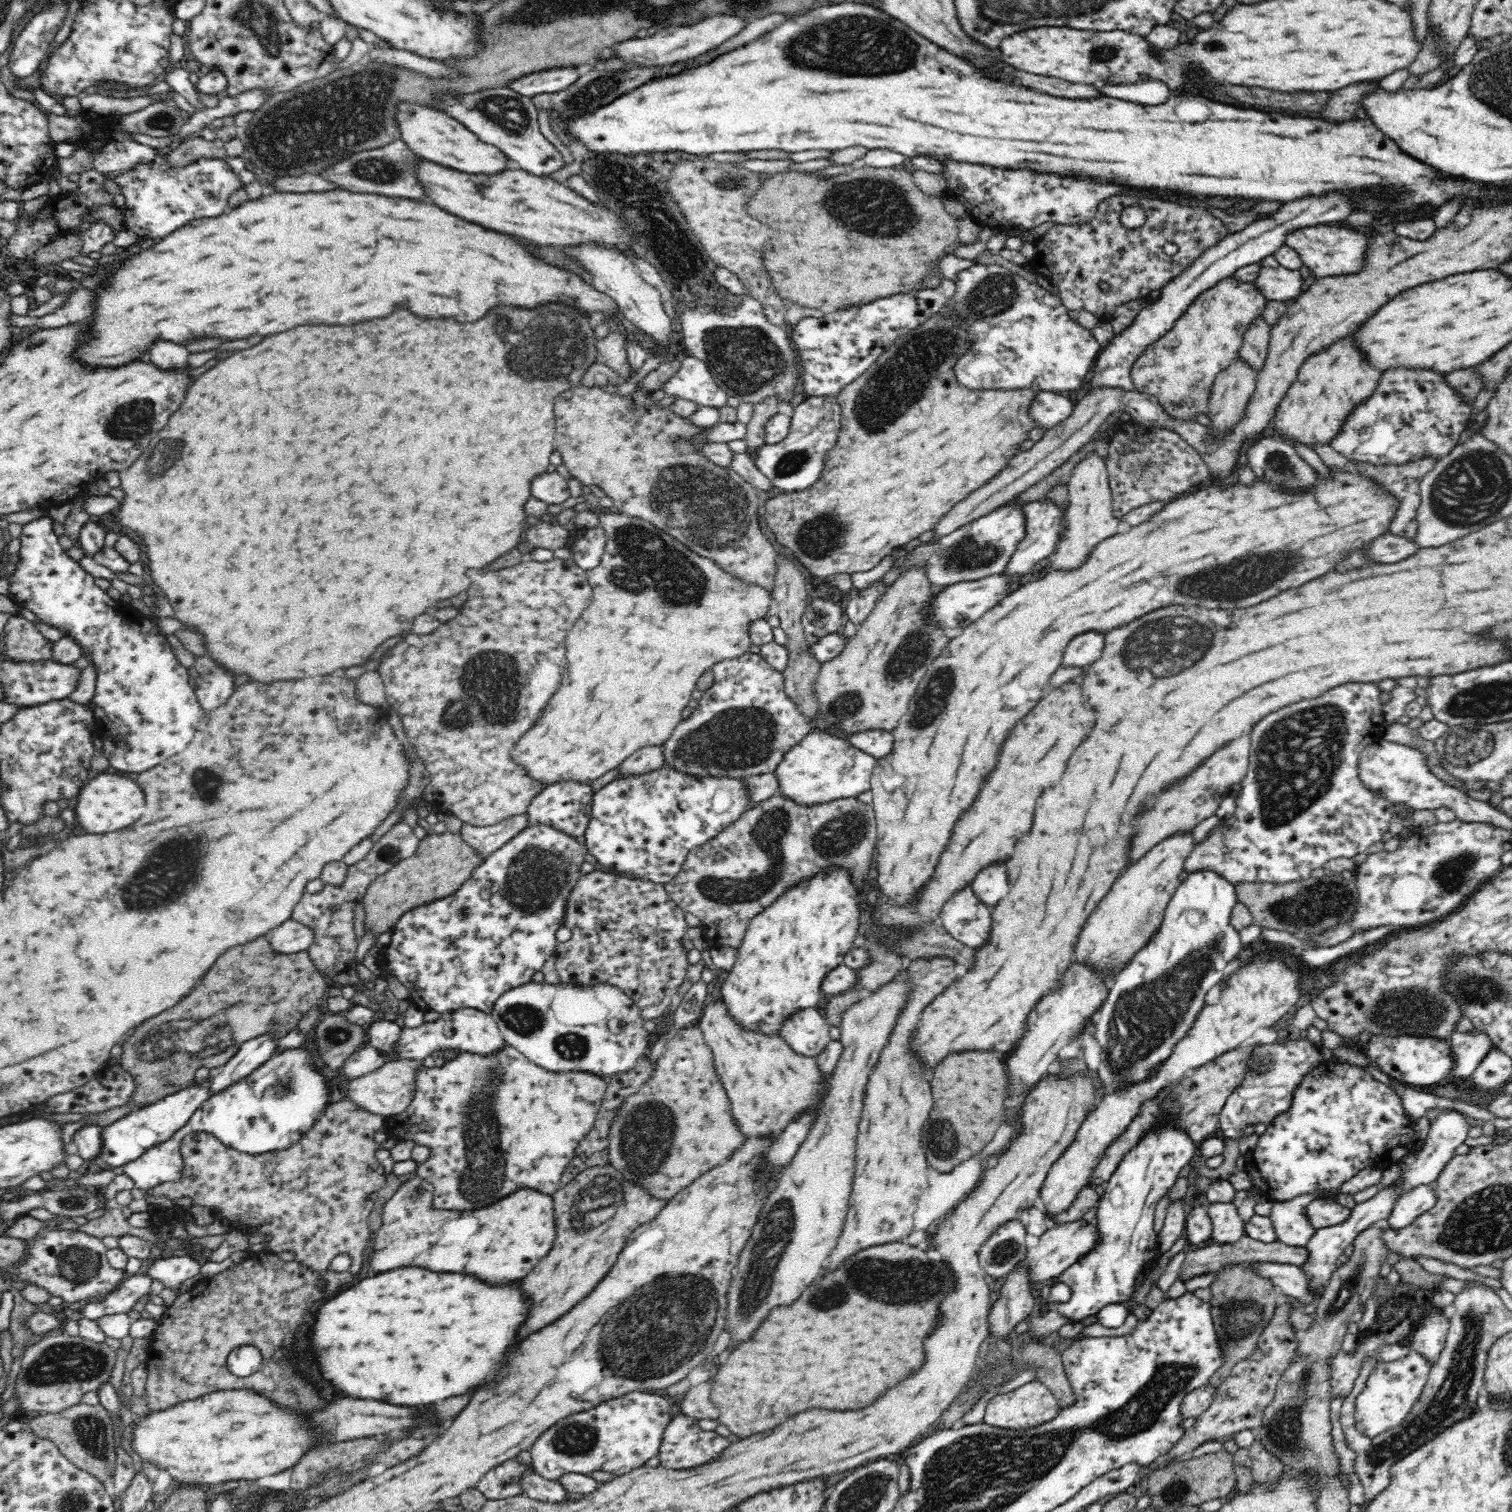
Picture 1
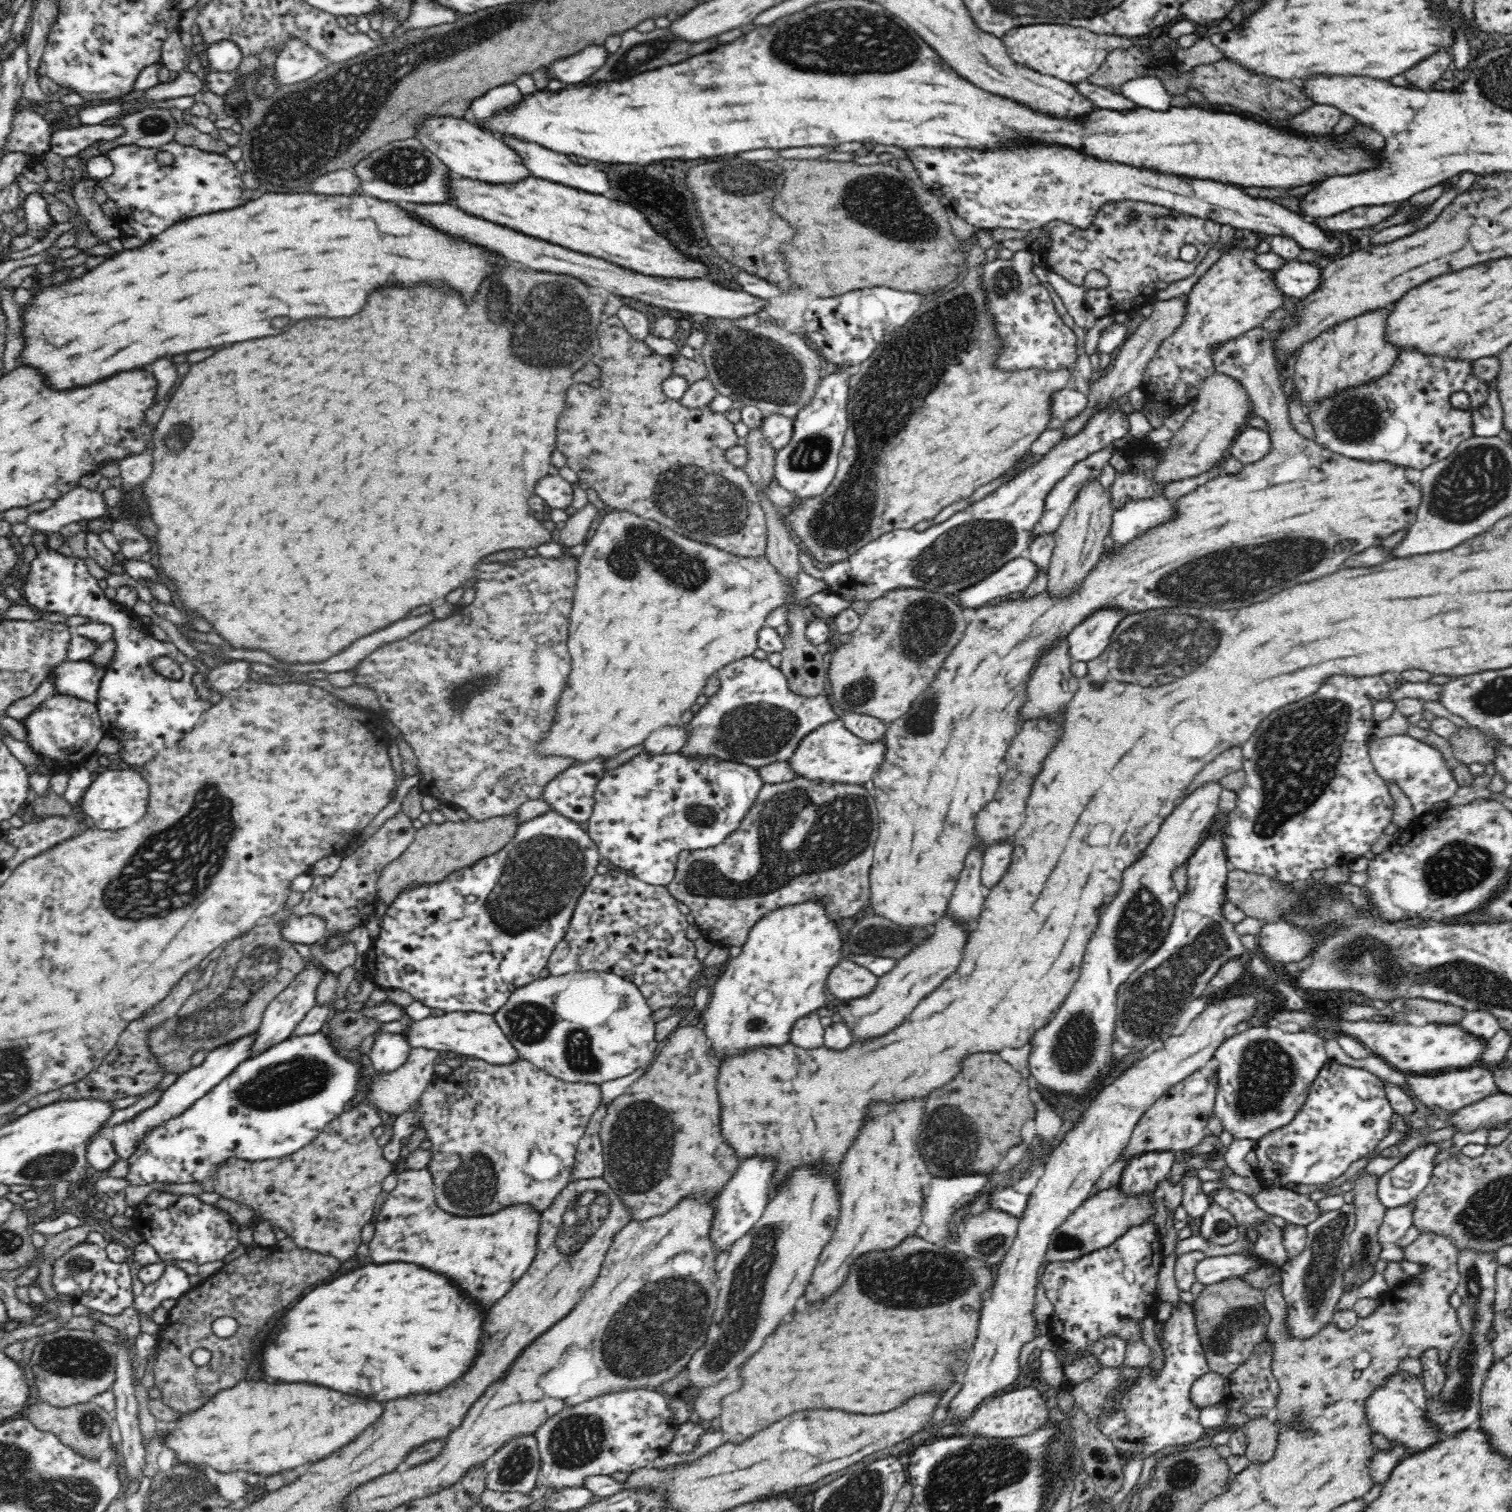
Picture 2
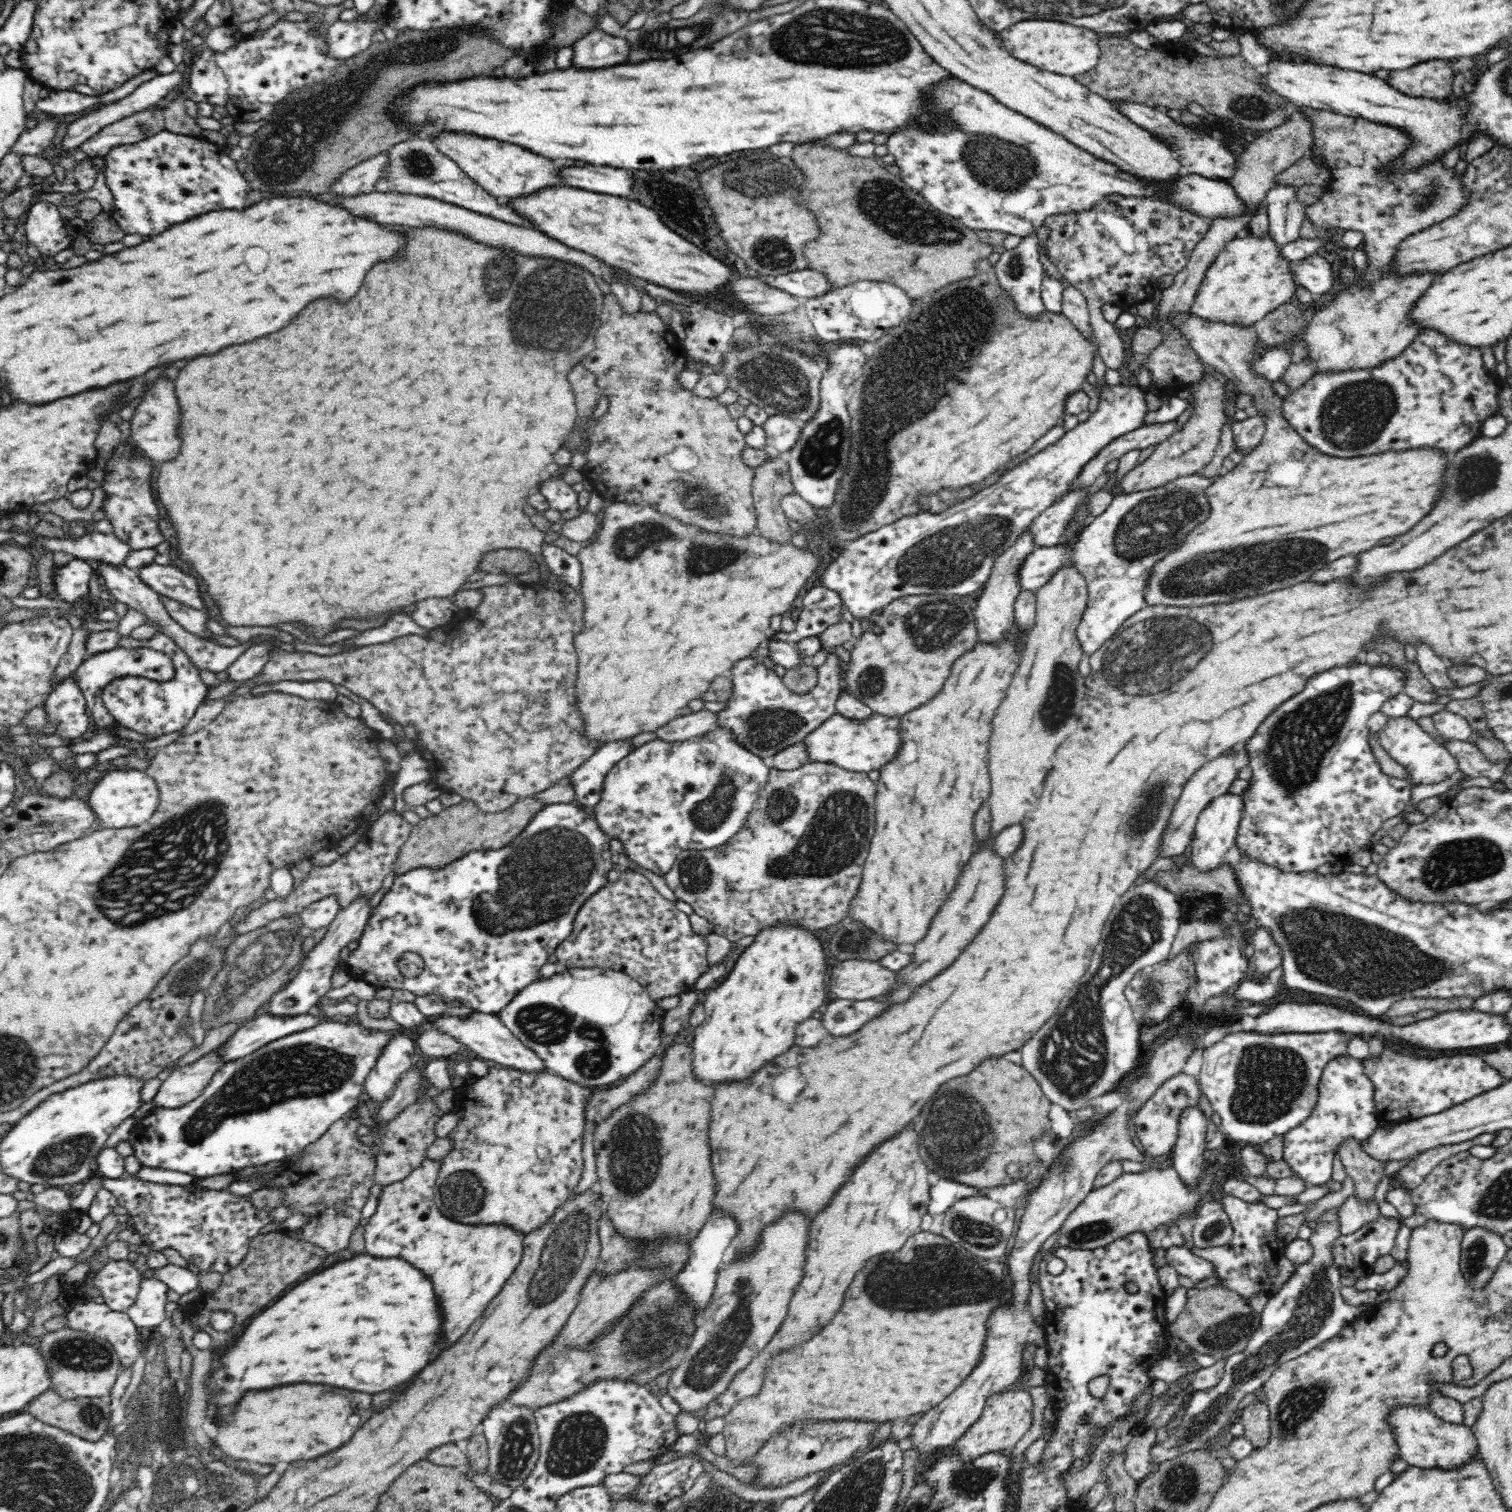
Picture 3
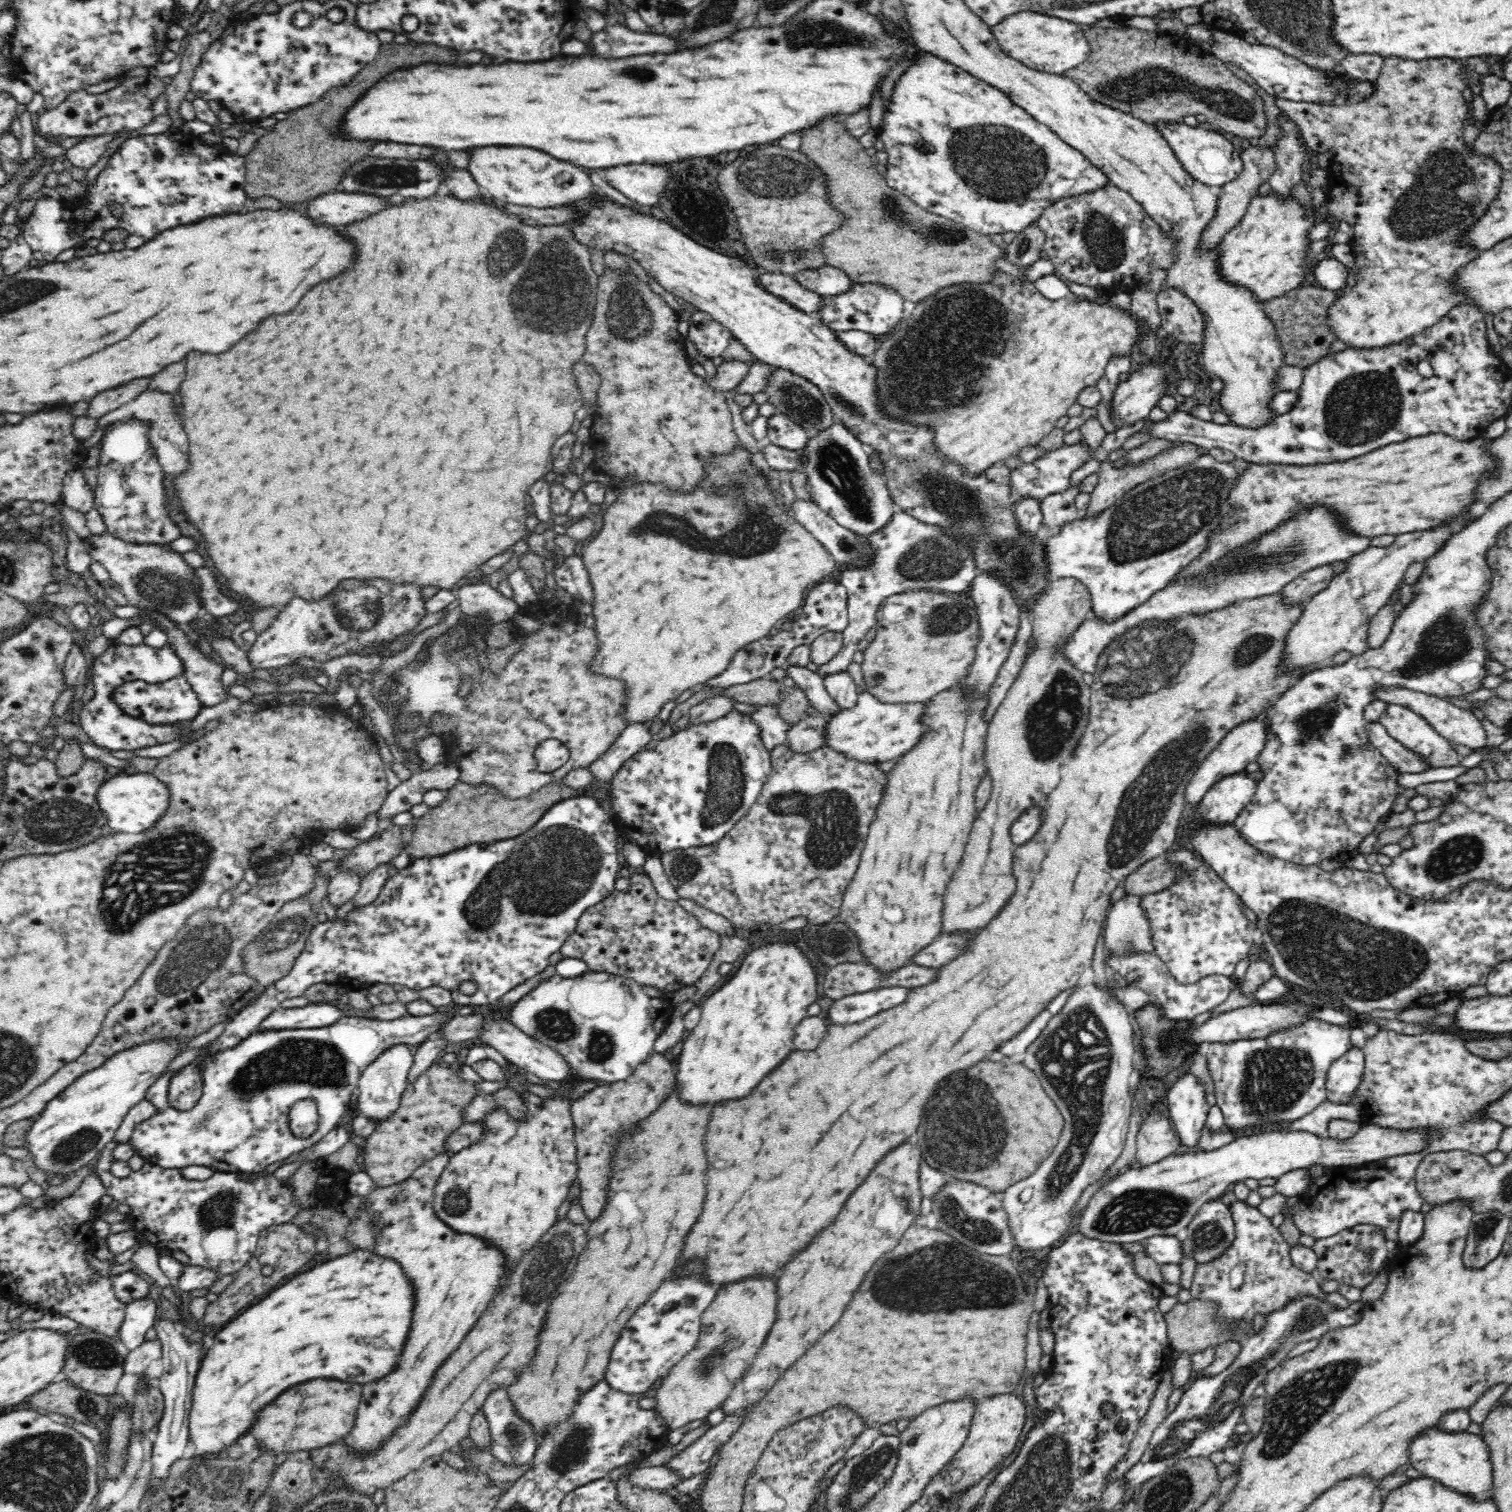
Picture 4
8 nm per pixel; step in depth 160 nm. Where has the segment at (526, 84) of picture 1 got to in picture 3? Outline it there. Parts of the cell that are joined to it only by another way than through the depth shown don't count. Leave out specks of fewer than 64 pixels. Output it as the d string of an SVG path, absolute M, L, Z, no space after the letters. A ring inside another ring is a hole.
M598 28L579 39L572 50L574 68L606 68L624 62L628 44L623 37L614 38Z

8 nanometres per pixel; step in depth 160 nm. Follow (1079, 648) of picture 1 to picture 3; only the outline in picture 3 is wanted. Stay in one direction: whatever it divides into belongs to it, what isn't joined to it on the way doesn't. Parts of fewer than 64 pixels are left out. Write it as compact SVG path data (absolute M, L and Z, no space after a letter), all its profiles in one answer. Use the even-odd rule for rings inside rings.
M1140 449L1131 450L1118 460L1115 484L1118 494L1114 494L1105 512L1096 516L1069 547L1035 548L1018 568L1018 583L1023 593L1034 593L1042 588L1066 562L1073 562L1079 568L1087 580L1087 604L1076 628L1076 637L1080 649L1088 656L1114 636L1135 612L1146 607L1144 584L1156 560L1172 552L1172 548L1176 548L1176 544L1180 544L1180 540L1184 540L1200 520L1208 518L1204 490L1214 482L1214 478L1203 478L1198 473L1183 476L1160 488L1123 492L1119 488L1122 478L1135 468L1141 454Z

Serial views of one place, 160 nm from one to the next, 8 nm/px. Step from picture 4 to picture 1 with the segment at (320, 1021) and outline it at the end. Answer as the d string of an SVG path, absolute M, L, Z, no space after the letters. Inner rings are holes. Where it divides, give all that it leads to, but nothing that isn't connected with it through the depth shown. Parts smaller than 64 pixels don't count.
M192 1083L189 1087L180 1089L173 1095L165 1096L154 1104L131 1110L114 1123L101 1128L102 1147L92 1159L98 1159L109 1168L123 1167L140 1158L148 1148L160 1145L174 1136L174 1133L188 1122L208 1098L210 1098L210 1093L208 1093L207 1084L198 1087L196 1083Z

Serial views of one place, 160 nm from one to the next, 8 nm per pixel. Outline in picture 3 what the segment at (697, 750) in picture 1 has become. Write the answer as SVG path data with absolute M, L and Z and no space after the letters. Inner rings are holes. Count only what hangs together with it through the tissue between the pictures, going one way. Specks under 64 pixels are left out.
M831 654L826 664L817 669L819 674L817 685L807 693L799 694L785 685L782 676L764 666L759 658L750 656L737 661L726 673L732 686L730 686L730 696L726 700L725 708L716 712L716 726L728 729L736 744L768 761L781 750L802 743L810 732L837 713L835 704L842 692L842 662L839 662L836 655Z

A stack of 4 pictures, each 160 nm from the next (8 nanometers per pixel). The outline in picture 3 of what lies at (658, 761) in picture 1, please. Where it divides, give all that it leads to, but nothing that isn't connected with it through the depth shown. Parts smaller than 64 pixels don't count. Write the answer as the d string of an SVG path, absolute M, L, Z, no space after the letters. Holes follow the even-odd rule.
M704 708L697 713L676 717L654 733L656 733L656 738L662 741L684 742L701 737L716 727L716 713Z

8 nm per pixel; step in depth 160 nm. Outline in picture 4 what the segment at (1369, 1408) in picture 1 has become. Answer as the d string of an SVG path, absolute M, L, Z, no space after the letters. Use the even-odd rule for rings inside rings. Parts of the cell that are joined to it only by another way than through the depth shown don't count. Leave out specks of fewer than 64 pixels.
M1436 1426L1412 1438L1408 1446L1408 1464L1422 1476L1436 1479L1438 1483L1472 1498L1493 1497L1493 1473L1488 1447L1480 1434L1446 1432Z

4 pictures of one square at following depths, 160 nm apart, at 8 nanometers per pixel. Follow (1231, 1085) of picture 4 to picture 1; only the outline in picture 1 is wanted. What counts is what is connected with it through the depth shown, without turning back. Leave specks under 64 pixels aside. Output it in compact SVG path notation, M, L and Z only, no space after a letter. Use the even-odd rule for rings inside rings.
M1288 1034L1282 1036L1277 1043L1256 1047L1242 1084L1235 1088L1222 1107L1217 1135L1222 1139L1239 1141L1248 1126L1254 1126L1258 1122L1270 1124L1270 1120L1290 1108L1294 1088L1322 1061L1320 1050L1311 1041L1304 1041L1299 1037L1292 1038Z

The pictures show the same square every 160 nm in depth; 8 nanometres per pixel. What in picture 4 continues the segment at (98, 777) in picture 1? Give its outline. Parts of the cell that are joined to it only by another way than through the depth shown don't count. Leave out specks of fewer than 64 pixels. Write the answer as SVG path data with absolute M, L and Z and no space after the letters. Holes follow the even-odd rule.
M127 771L112 773L96 792L100 810L108 817L108 826L115 832L136 833L154 826L170 804L168 787L150 773Z

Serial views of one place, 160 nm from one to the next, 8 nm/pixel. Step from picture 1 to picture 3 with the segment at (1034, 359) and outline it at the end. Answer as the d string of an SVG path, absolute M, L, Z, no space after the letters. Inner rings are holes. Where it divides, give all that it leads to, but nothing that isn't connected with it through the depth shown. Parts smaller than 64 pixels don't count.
M1035 233L1026 236L1016 248L1006 249L1001 254L1000 259L993 264L998 286L1004 290L1004 294L1008 295L1008 298L1012 299L1018 312L1022 313L1028 321L1035 321L1039 319L1040 315L1048 311L1041 297L1042 274L1045 273L1045 270L1040 263L1038 240Z

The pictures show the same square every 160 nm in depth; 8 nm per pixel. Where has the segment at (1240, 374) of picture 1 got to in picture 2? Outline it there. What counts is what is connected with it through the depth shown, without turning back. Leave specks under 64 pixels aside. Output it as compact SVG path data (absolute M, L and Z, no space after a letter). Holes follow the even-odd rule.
M1216 371L1203 380L1204 386L1193 402L1194 414L1186 420L1168 441L1164 460L1155 472L1156 482L1174 482L1208 472L1224 454L1228 454L1234 439L1248 425L1253 415L1250 398L1235 378Z

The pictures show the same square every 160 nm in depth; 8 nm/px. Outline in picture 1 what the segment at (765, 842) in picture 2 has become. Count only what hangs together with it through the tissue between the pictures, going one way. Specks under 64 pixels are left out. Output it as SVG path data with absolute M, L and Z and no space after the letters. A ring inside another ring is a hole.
M772 795L748 809L712 840L687 853L680 873L664 889L685 912L702 921L709 946L738 948L749 922L784 892L831 865L848 868L862 891L866 884L877 826L872 804L856 798L802 807L782 795Z

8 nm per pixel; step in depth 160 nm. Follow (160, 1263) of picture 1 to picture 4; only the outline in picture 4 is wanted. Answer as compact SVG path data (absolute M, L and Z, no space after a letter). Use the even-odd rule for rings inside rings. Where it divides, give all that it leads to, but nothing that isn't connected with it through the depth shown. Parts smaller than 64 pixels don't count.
M149 1296L125 1304L125 1319L119 1330L119 1340L128 1350L138 1349L144 1344L146 1332L158 1320L157 1302Z

